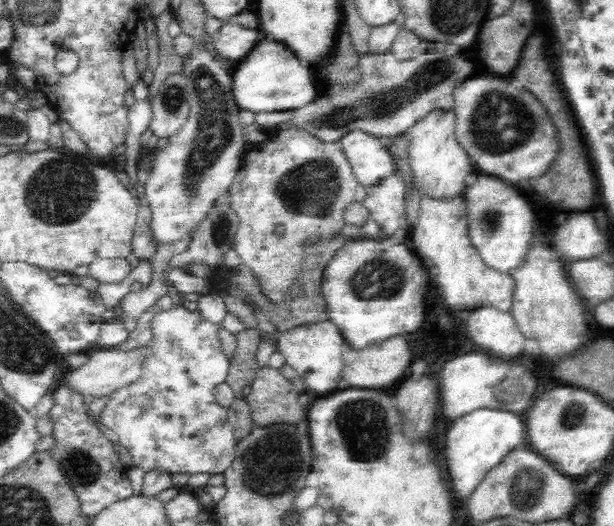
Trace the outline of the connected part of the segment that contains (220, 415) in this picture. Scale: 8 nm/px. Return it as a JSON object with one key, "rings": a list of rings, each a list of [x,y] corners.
{"rings":[[[183,305],[158,312],[151,319],[151,342],[141,375],[130,387],[119,388],[107,396],[106,407],[99,416],[102,425],[118,435],[120,443],[132,456],[133,463],[146,471],[172,473],[224,473],[235,458],[234,429],[228,421],[228,410],[213,396],[214,387],[225,382],[229,375],[229,359],[221,349],[218,330],[221,323],[210,323],[202,314]]]}

